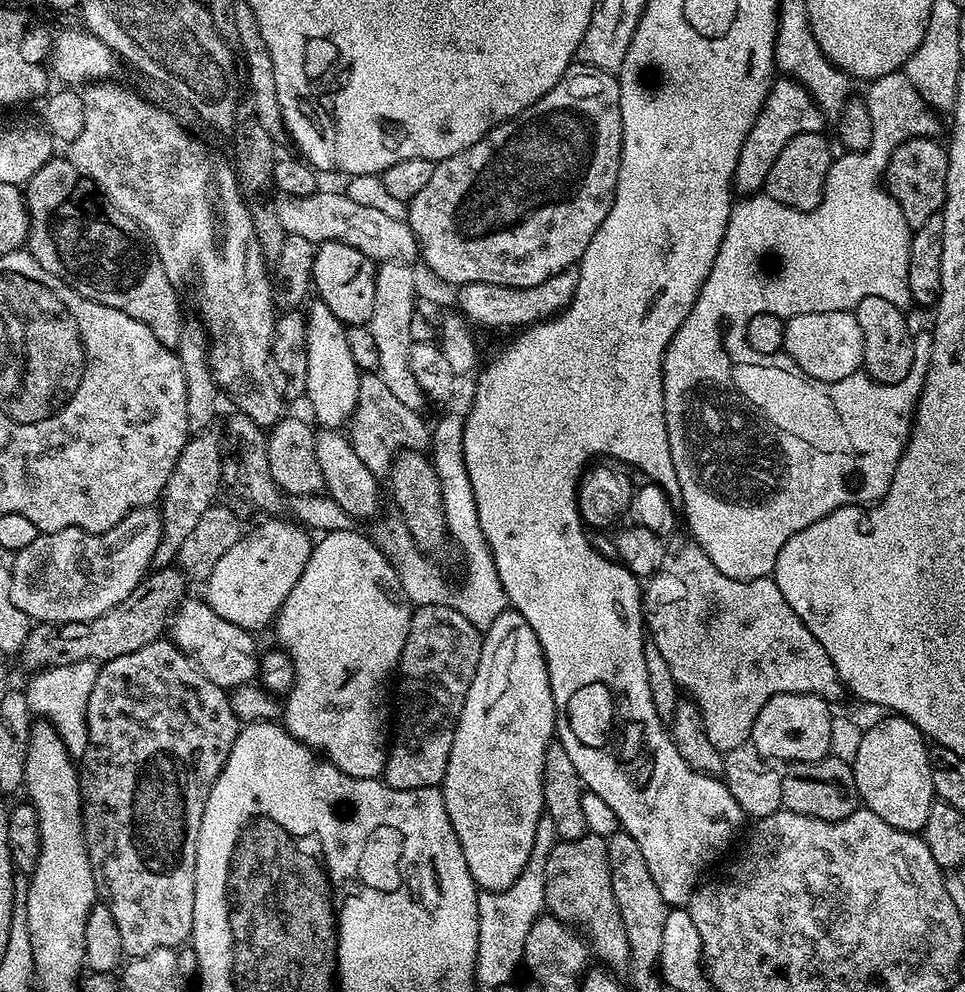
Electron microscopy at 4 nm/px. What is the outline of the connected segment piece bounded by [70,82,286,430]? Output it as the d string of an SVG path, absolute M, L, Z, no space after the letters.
M92 82L83 89L84 106L86 108L86 126L82 126L82 134L73 140L70 145L70 159L82 175L96 183L97 189L102 193L105 200L118 210L122 210L132 221L135 222L142 231L148 235L152 241L162 266L166 270L166 278L177 286L192 284L192 292L196 295L196 304L200 307L198 313L205 331L208 332L208 365L212 368L212 376L216 379L216 384L223 392L236 403L235 407L244 412L259 428L269 429L273 424L283 420L286 415L286 397L274 375L274 365L272 362L272 335L276 325L277 309L274 307L274 284L270 279L270 264L264 259L264 251L258 242L258 234L254 234L254 222L250 222L250 210L246 206L244 196L240 193L238 175L235 167L228 164L220 156L208 152L208 148L200 140L195 140L186 129L180 125L180 120L172 112L167 112L164 108L159 108L156 104L151 104L148 100L143 100L132 88L123 88L120 84L113 82Z

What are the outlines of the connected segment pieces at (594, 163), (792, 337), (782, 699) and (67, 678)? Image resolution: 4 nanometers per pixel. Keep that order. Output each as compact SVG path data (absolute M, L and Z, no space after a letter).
M573 63L554 87L538 102L534 102L524 112L519 112L512 120L506 120L496 128L491 128L482 139L474 142L466 150L454 154L450 158L436 164L430 183L418 193L408 205L407 224L411 226L416 239L419 259L440 280L451 286L469 284L470 282L490 282L498 286L525 288L538 286L538 282L546 282L554 274L566 271L567 268L579 265L586 254L586 246L590 246L590 238L602 226L606 214L610 214L612 203L616 197L618 186L618 170L622 154L622 110L620 109L620 82L611 72L604 72L589 64Z
M855 311L807 312L787 317L783 351L791 356L807 376L822 382L838 382L861 371L864 363L862 326L858 326Z
M787 692L771 696L758 710L758 718L754 718L751 743L768 760L785 762L814 762L829 755L830 724L834 715L829 701L814 694Z
M83 660L66 666L54 666L35 673L24 692L28 709L33 717L43 718L54 726L58 738L74 758L83 756L88 745L86 702L90 702L90 690L94 690L94 678L98 671L95 660Z

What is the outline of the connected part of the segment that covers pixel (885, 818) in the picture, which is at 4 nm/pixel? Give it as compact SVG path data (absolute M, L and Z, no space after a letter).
M884 714L877 724L867 725L863 729L863 736L858 747L857 757L851 762L852 773L856 789L860 795L863 807L868 808L882 822L890 822L898 830L919 833L924 823L928 821L928 815L934 803L934 793L930 782L930 762L928 761L929 745L923 732L914 726L905 716Z

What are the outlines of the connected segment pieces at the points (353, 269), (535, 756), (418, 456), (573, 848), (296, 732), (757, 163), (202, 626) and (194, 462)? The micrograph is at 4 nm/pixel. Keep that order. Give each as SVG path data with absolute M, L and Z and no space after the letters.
M327 240L315 249L316 257L312 263L312 283L319 303L330 306L330 314L345 326L367 325L374 314L374 286L376 285L377 261L371 260L362 250L346 246L346 242Z
M505 610L494 618L494 622L483 633L482 658L478 658L478 670L470 682L470 690L464 699L460 716L456 719L456 733L454 742L450 746L450 758L446 762L446 774L442 791L446 814L450 814L450 822L454 826L454 834L458 834L458 842L462 846L462 854L466 854L466 866L474 878L477 889L485 892L507 892L508 887L522 874L526 862L530 858L530 850L534 850L534 830L538 830L540 817L545 815L544 810L544 759L548 745L553 743L556 730L556 707L550 690L548 667L542 654L542 646L530 630L526 618L515 610Z
M402 451L392 459L386 477L392 483L392 500L396 503L399 519L403 520L406 530L414 538L417 548L425 554L439 546L448 536L448 527L442 506L442 488L431 459L424 452Z
M586 834L577 840L557 842L546 858L543 894L547 911L551 915L569 926L583 929L591 955L595 959L597 956L604 963L601 965L612 970L623 969L627 965L626 930L622 926L618 902L614 902L614 886L608 865L608 842L605 837Z
M347 527L340 528L337 532L325 532L319 537L320 540L317 539L313 543L312 553L306 562L306 570L302 570L302 578L298 578L294 590L290 590L290 594L286 594L286 600L282 602L276 615L274 621L275 643L283 648L284 653L294 662L294 686L283 701L282 723L295 740L302 742L323 759L328 760L338 770L342 770L342 774L350 774L354 778L375 780L383 777L390 747L390 704L388 708L388 696L380 687L387 682L391 672L393 675L394 669L400 663L402 646L406 646L406 634L410 630L413 609L410 607L409 601L401 595L400 579L396 577L396 570L392 567L392 563L384 557L375 539L368 537L367 540L362 533L352 531L351 527Z
M791 78L773 79L771 89L750 130L746 142L742 142L742 154L738 154L738 166L734 166L732 187L740 194L756 194L763 189L766 174L774 166L774 158L782 154L782 146L803 132L823 133L826 117L816 105L815 99L798 81Z
M185 599L172 614L170 621L170 639L180 651L192 659L210 682L225 690L231 690L251 684L257 679L260 670L260 652L256 648L256 640L251 631L242 626L234 626L234 622L226 622L210 607L207 599Z
M216 430L195 433L184 445L182 454L178 454L178 462L174 462L174 470L164 487L164 494L158 501L160 514L160 541L158 550L154 550L152 568L173 567L178 550L182 550L182 542L186 542L190 530L198 526L198 518L206 514L216 503L216 495L222 489L224 479L224 462L222 459L222 436Z

